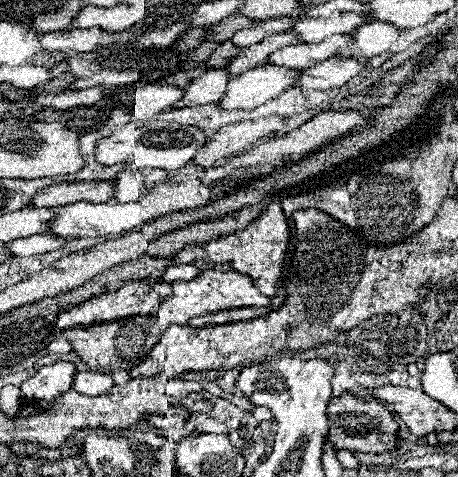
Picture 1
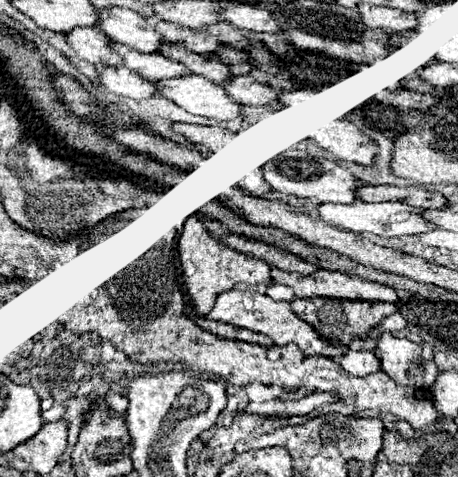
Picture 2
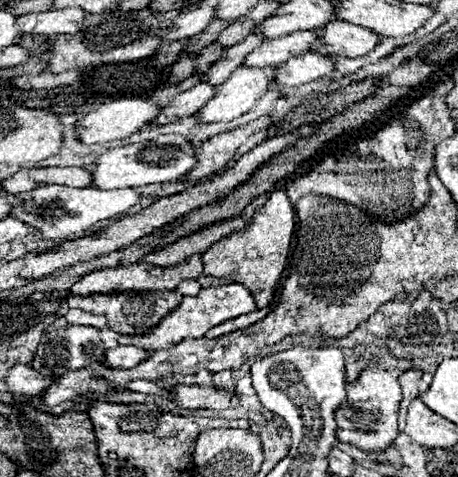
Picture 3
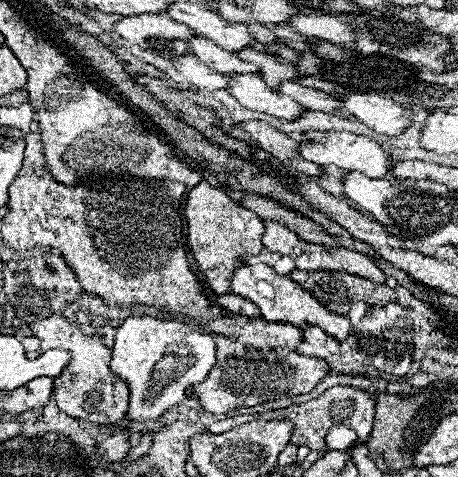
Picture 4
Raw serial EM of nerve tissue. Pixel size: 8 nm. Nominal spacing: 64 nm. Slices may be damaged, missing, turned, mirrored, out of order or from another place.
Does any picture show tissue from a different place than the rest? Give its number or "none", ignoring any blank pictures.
none

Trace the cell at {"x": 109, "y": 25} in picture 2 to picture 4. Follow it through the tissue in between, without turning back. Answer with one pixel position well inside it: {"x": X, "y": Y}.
{"x": 203, "y": 22}

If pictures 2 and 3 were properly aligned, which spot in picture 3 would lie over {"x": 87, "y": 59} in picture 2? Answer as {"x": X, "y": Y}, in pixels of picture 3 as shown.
{"x": 364, "y": 55}

